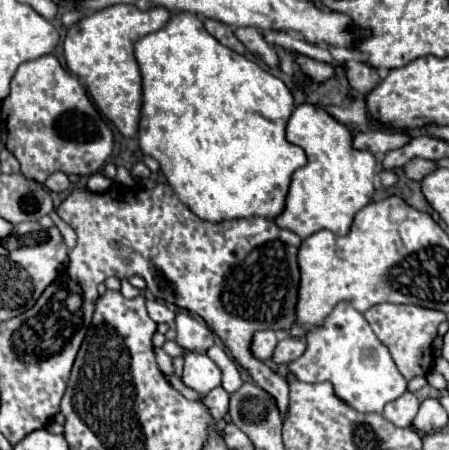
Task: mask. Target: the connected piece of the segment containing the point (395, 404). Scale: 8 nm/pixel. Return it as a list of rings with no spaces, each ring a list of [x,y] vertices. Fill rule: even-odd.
[[[405,392],[403,396],[385,406],[383,416],[395,426],[411,426],[417,416],[417,410],[419,410],[419,400],[415,398],[415,394]]]

